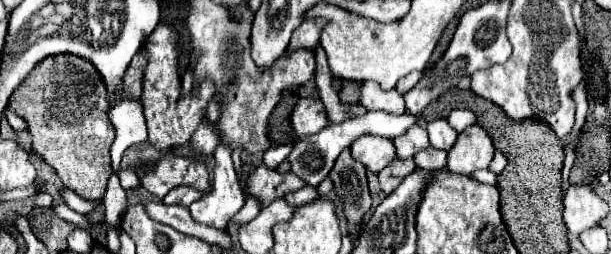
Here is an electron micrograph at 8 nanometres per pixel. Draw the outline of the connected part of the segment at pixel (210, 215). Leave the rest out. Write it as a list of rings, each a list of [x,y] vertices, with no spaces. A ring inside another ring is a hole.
[[[218,143],[212,155],[216,161],[214,191],[202,195],[202,199],[194,201],[188,209],[194,221],[210,225],[210,227],[228,229],[230,219],[244,205],[244,195],[242,195],[240,181],[234,171],[232,149],[226,143]]]

